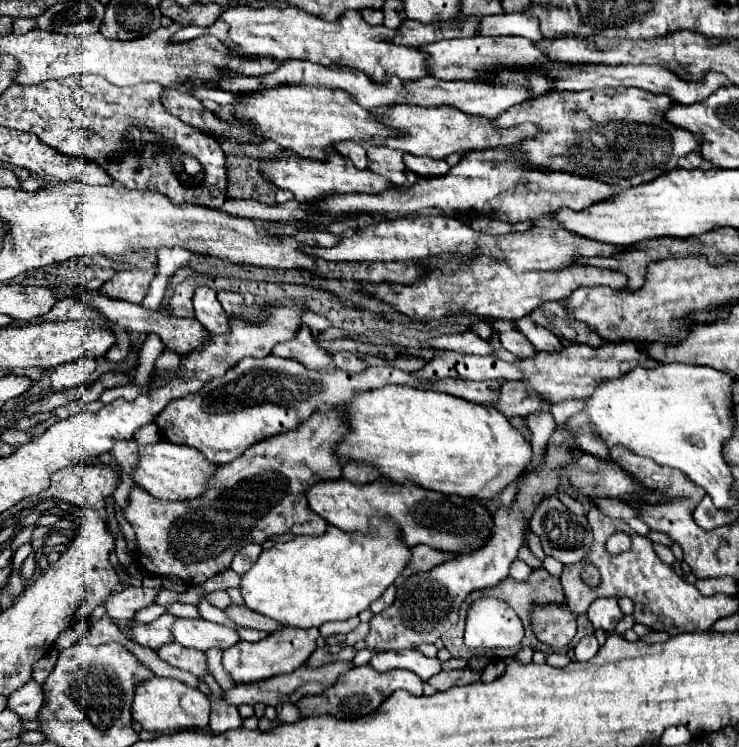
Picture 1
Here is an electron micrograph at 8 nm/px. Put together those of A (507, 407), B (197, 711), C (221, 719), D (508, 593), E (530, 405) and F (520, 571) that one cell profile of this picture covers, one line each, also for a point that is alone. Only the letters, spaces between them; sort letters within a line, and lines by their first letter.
A E
B
C
D
F

